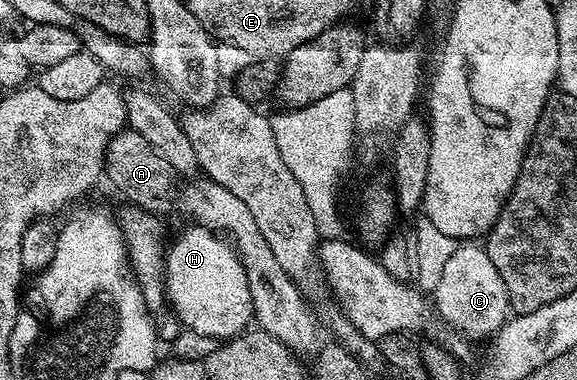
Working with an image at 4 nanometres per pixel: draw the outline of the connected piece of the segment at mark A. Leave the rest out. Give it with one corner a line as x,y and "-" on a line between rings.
125,128
112,135
104,153
104,174
112,181
113,188
128,201
125,203
139,210
165,216
177,205
177,191
172,191
172,185
178,181
177,175
170,164
166,164
166,160
162,160
162,156
158,156
158,152
154,152
154,148
150,148
150,144
136,130

